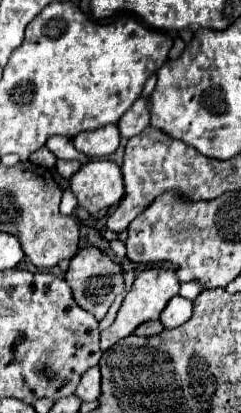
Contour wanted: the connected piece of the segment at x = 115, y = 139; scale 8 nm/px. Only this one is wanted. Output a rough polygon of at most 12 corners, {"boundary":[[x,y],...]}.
{"boundary":[[117,125],[81,131],[73,139],[87,157],[111,155],[119,147]]}

